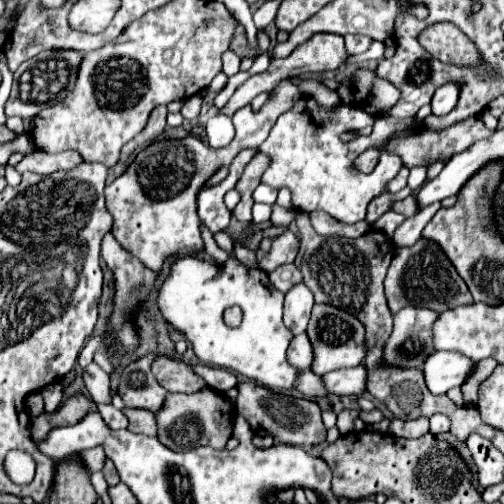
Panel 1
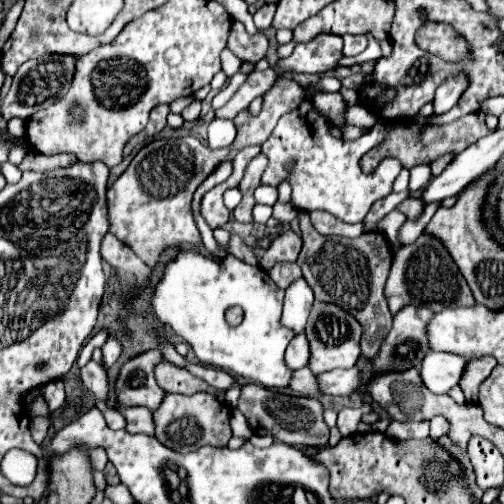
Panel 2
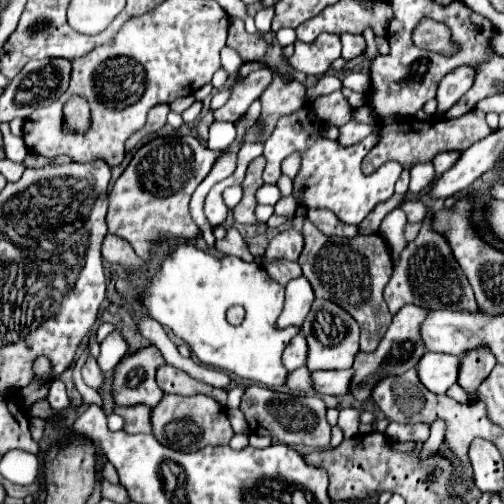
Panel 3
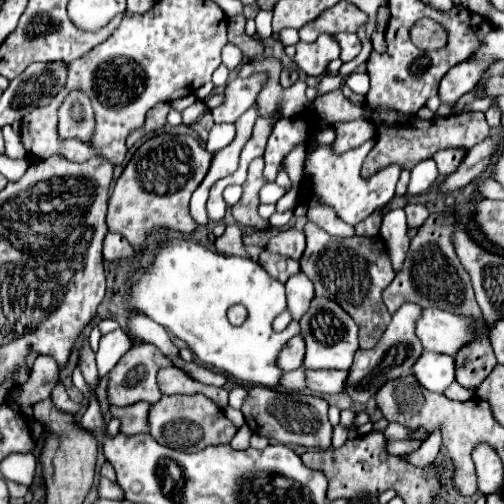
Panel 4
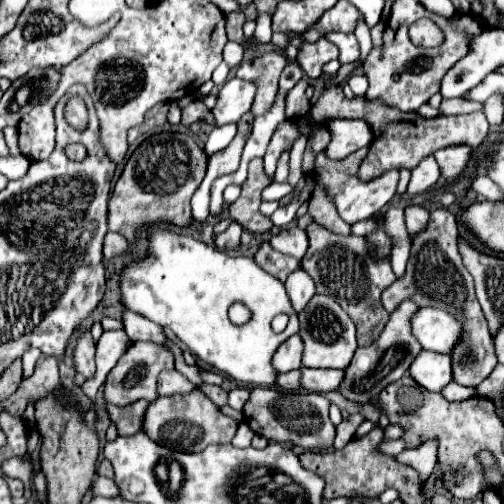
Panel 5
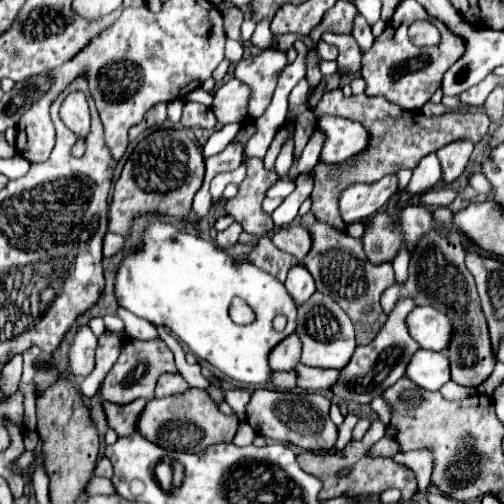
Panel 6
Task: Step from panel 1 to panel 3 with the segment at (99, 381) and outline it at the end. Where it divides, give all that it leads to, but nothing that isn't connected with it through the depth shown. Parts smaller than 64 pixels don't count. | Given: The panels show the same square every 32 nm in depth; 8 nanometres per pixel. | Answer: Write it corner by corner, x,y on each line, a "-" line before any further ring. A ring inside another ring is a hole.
92,354
86,358
86,362
82,366
82,376
84,376
84,382
88,386
92,386
94,390
100,390
100,386
104,382
104,376
102,376
102,372
100,372
100,368
96,364
96,358

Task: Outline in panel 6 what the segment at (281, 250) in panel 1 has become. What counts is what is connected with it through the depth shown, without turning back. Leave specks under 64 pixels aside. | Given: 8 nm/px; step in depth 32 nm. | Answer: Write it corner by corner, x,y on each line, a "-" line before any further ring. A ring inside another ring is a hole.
298,224
280,228
276,234
272,234
272,240
280,250
292,254
296,260
304,260
312,248
312,236
308,228
302,228

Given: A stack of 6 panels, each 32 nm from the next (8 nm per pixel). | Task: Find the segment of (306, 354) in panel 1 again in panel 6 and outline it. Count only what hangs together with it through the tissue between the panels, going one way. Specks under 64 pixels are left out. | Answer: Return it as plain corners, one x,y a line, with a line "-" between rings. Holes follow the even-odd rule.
290,334
282,342
278,342
268,356
268,364
272,370
292,370
298,362
300,362
300,338
296,334

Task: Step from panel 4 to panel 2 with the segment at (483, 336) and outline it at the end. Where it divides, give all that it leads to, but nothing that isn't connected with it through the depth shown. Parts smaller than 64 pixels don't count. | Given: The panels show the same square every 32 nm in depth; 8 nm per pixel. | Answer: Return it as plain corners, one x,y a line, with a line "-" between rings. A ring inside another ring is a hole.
480,356
480,358
470,358
462,378
460,378
460,388
466,394
466,402
476,402
478,396
478,386
482,384
484,378
490,376
492,368
496,366
496,358
494,356

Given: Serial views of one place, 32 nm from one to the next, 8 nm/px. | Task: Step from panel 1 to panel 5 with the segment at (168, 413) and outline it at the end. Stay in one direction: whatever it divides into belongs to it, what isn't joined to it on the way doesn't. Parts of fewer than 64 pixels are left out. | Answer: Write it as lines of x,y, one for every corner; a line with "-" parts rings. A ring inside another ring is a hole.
200,390
188,394
174,394
158,398
148,404
148,410
142,420
142,432
148,434
156,444
178,450
178,452
200,452
210,444
228,444
236,434
238,422
230,416
224,416
220,408

